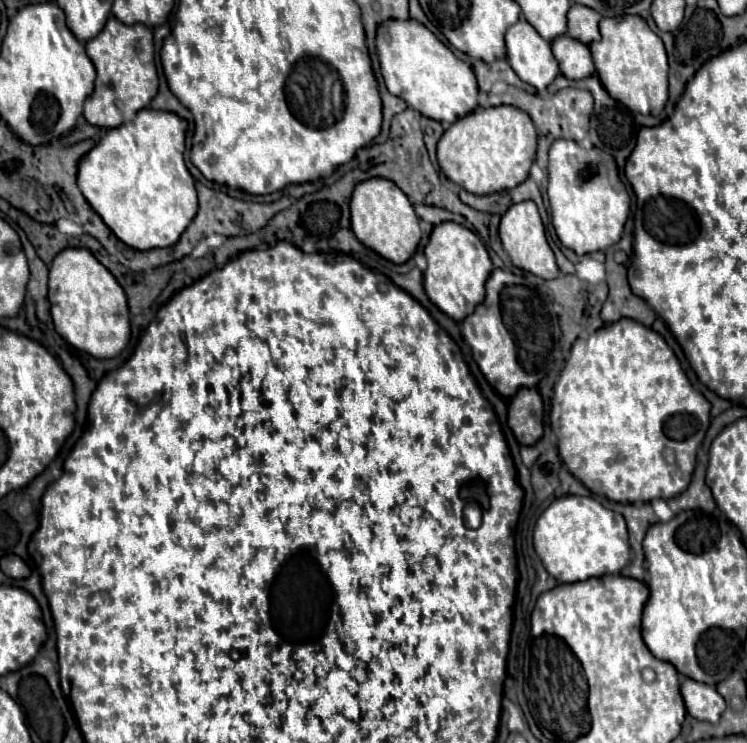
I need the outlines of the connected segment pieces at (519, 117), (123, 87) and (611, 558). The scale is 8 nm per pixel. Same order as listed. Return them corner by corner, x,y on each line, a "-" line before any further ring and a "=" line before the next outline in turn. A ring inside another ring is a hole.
495,106
479,108
451,124
437,144
437,160
449,180
475,196
489,196
513,190
525,182
535,160
535,150
537,132
529,114
515,106
=
109,16
101,34
85,44
87,54
97,70
95,92
85,102
85,120
91,126
99,126
105,130
119,128
127,120
133,120
135,114
149,106
155,98
159,80
155,68
155,48
153,48
153,32
149,26
133,24
127,26
117,18
=
585,496
557,498
537,520
533,546
543,566
557,582
581,582
593,576
617,574
629,562
625,520

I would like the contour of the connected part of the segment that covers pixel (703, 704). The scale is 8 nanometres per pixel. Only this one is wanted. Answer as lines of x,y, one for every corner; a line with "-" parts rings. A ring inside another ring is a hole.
685,678
685,682
681,684
681,696
685,700
687,712
701,722
717,724
725,710
725,700
713,686
691,678

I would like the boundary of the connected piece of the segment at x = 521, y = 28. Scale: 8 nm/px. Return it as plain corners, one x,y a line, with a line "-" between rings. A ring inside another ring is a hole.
519,18
505,34
507,62
517,72
517,76
543,92
559,74
557,60
551,52
551,44
543,40
537,30

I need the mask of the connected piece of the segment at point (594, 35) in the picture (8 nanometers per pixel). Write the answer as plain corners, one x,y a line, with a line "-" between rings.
573,4
569,8
569,30
567,34
583,44
591,44
595,40
599,40
599,20
601,14
597,14
595,10
589,10
587,6
581,4

